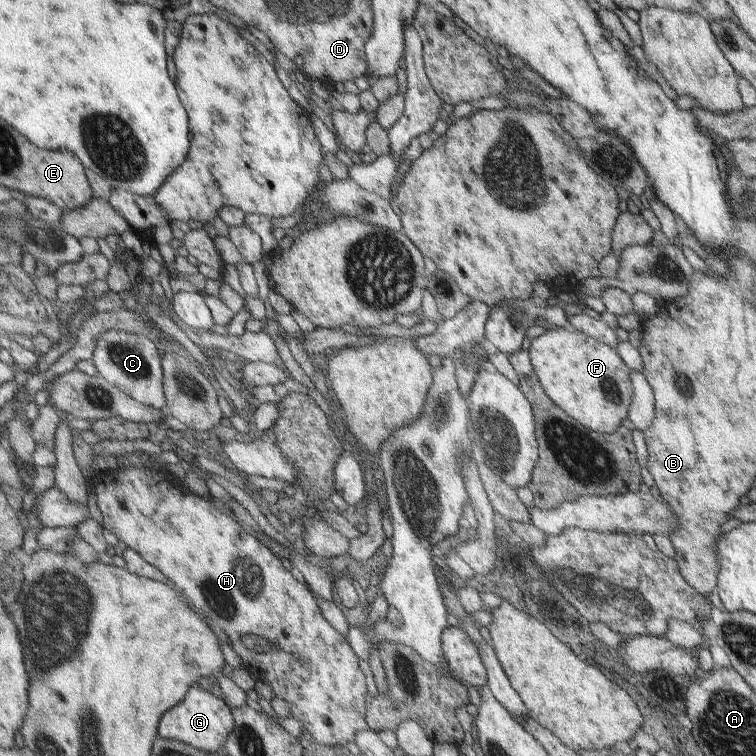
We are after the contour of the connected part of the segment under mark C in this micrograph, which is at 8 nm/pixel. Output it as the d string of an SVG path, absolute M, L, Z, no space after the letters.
M115 330L106 332L98 340L93 363L99 375L105 377L125 394L132 396L141 404L167 412L168 402L164 387L163 366L161 366L162 355L153 341L147 335L137 333Z

